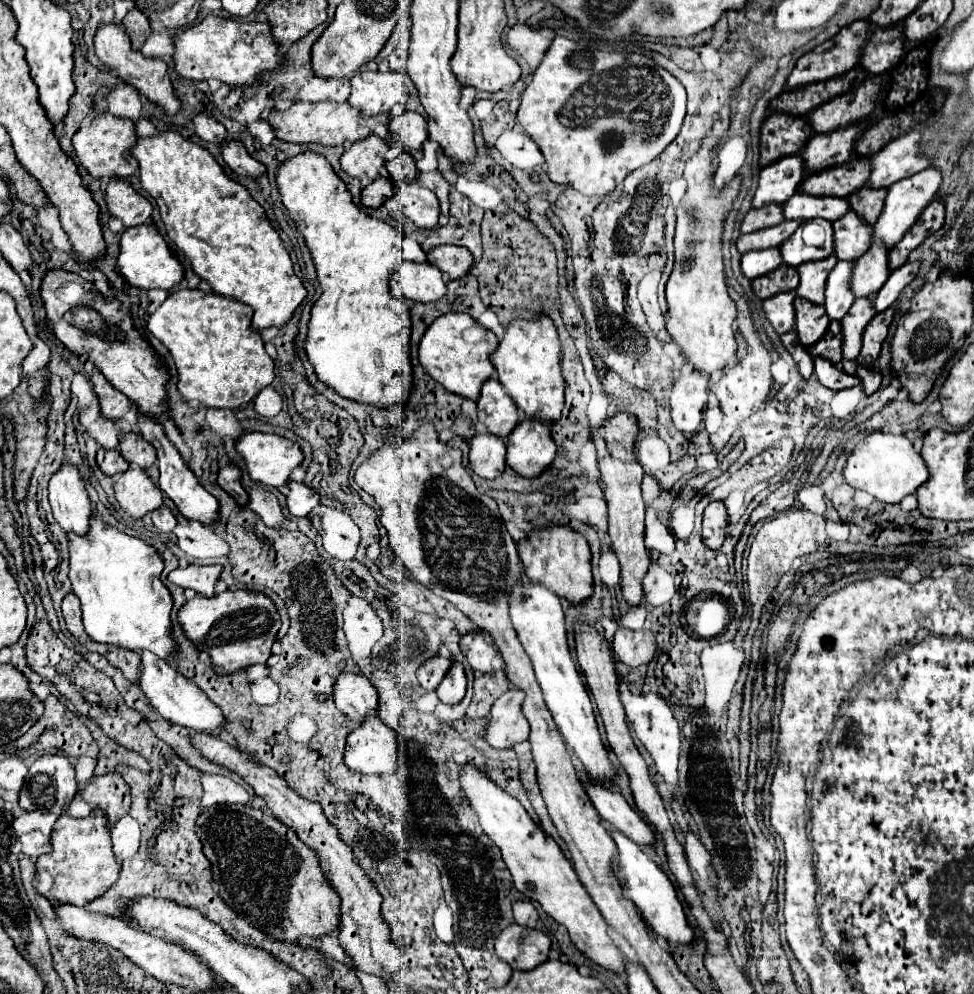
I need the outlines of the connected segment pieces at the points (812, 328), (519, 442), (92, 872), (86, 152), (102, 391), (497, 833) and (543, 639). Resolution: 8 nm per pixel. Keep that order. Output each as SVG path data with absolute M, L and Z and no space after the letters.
M795 298L795 332L803 346L811 346L821 340L827 326L829 320L823 312L823 306L807 304L805 300Z
M527 416L507 436L507 466L521 476L539 476L553 462L555 452L551 426L539 418Z
M95 808L87 818L73 818L69 814L61 814L53 826L51 838L35 830L35 832L23 834L19 840L23 846L21 848L23 854L33 858L39 856L37 858L37 892L43 894L49 902L59 900L59 904L69 902L69 904L83 906L85 902L101 896L119 878L121 866L113 854L109 822L103 810L99 808Z
M109 112L99 114L89 126L81 128L73 136L73 148L79 158L79 162L91 172L93 178L101 176L131 176L137 170L137 160L131 154L131 148L137 142L137 132L135 132L135 122L129 118L119 118Z
M97 368L91 374L91 384L93 384L93 390L95 390L97 398L99 398L103 418L121 420L129 412L131 400L125 394L121 394L119 390L115 390L113 384L107 382L107 378Z
M463 764L459 766L459 784L473 808L473 812L479 818L479 824L483 832L497 844L497 848L503 854L503 860L513 876L515 888L525 896L541 904L543 912L551 916L555 922L563 924L573 940L573 944L593 962L623 974L623 954L621 950L611 942L607 936L607 924L593 904L591 896L579 882L575 868L565 858L557 842L547 836L539 824L531 820L527 810L521 806L519 800L515 800L511 794L501 790L485 770L481 770L475 764Z
M521 582L513 588L509 594L509 616L513 622L513 628L517 630L517 636L531 658L537 682L543 690L545 704L561 730L569 750L577 756L577 760L583 764L587 774L605 784L611 786L611 780L615 776L615 770L607 758L607 750L601 742L591 700L589 694L581 682L581 676L571 660L569 646L567 646L567 630L563 620L563 608L559 602L559 596L555 596L549 588L545 588L539 582Z

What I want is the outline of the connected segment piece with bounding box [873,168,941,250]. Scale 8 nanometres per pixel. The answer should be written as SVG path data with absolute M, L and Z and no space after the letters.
M927 168L915 176L909 176L905 180L895 182L889 190L887 190L887 198L885 198L885 208L879 216L879 220L873 226L873 242L883 242L887 250L891 250L901 238L903 234L915 224L915 220L919 218L919 214L925 210L925 206L933 200L937 188L941 184L941 174L939 170Z

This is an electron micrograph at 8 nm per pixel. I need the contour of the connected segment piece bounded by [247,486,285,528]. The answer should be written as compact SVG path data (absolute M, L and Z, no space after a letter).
M251 488L249 492L249 508L259 514L259 518L269 526L269 528L279 528L279 524L285 520L281 506L275 498L275 494L271 494L265 488Z

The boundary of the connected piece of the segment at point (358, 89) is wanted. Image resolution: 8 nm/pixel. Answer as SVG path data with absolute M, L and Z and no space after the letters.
M359 72L351 80L349 104L367 116L389 112L395 104L407 102L407 88L401 72Z

